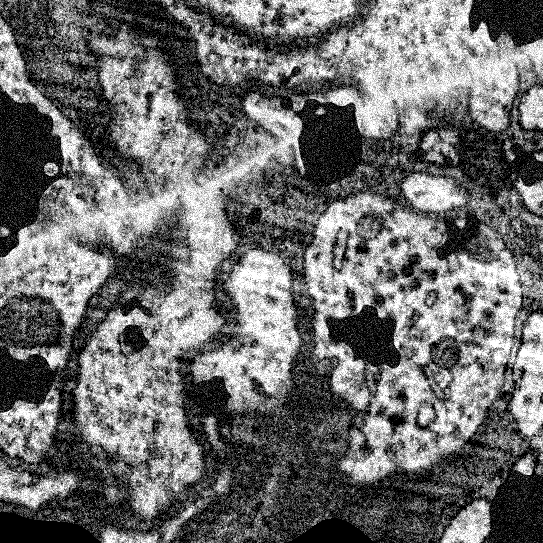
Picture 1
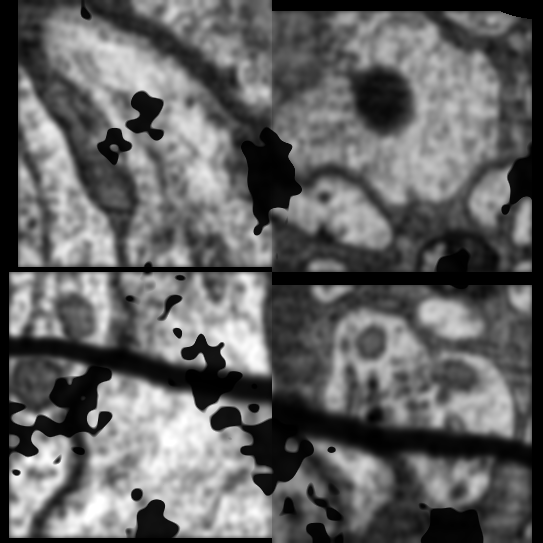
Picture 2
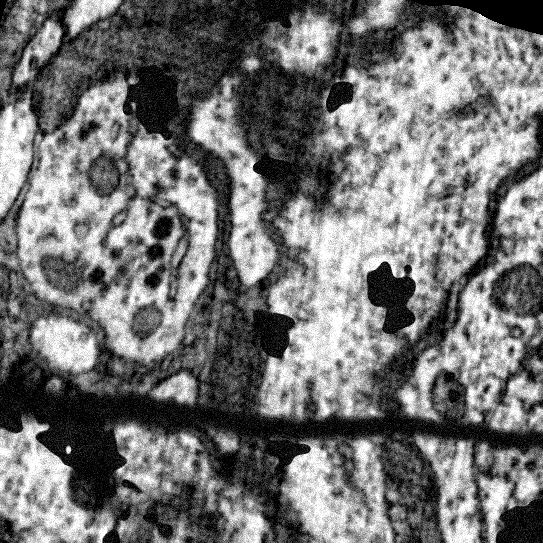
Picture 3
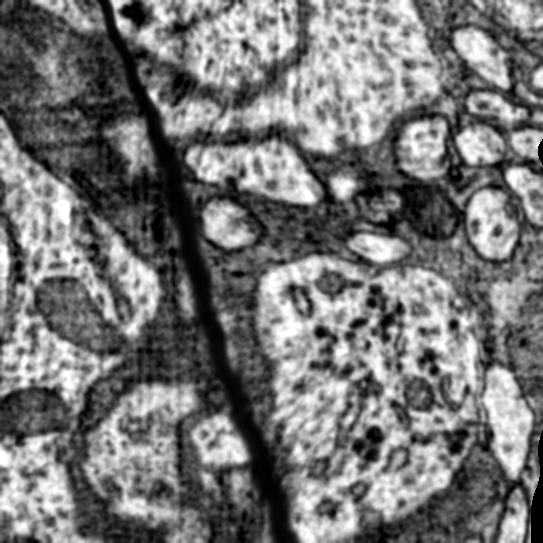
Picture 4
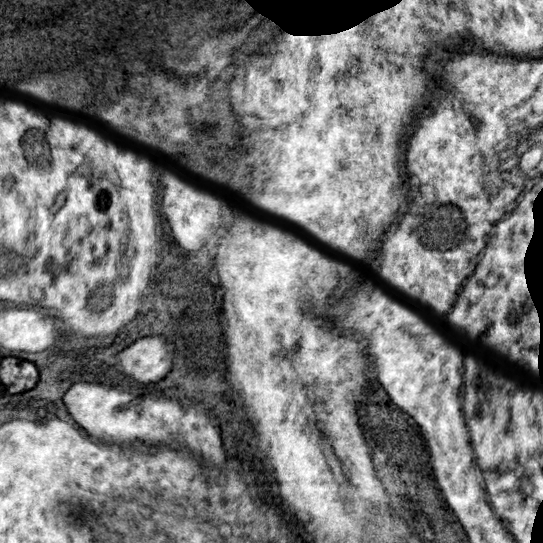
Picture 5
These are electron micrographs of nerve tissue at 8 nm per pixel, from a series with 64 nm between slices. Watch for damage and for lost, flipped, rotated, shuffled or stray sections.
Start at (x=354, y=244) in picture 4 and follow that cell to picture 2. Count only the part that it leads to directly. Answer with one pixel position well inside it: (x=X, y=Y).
(x=453, y=319)

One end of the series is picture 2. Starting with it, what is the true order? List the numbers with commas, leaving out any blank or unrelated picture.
2, 3, 5, 1, 4

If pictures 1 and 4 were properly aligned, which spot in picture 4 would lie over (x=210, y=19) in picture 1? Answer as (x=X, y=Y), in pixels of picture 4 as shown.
(x=171, y=61)

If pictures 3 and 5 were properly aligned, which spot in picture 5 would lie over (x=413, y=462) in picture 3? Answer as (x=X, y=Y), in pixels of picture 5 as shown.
(x=394, y=419)

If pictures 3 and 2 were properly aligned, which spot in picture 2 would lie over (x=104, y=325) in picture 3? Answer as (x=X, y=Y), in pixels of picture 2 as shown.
(x=411, y=338)

